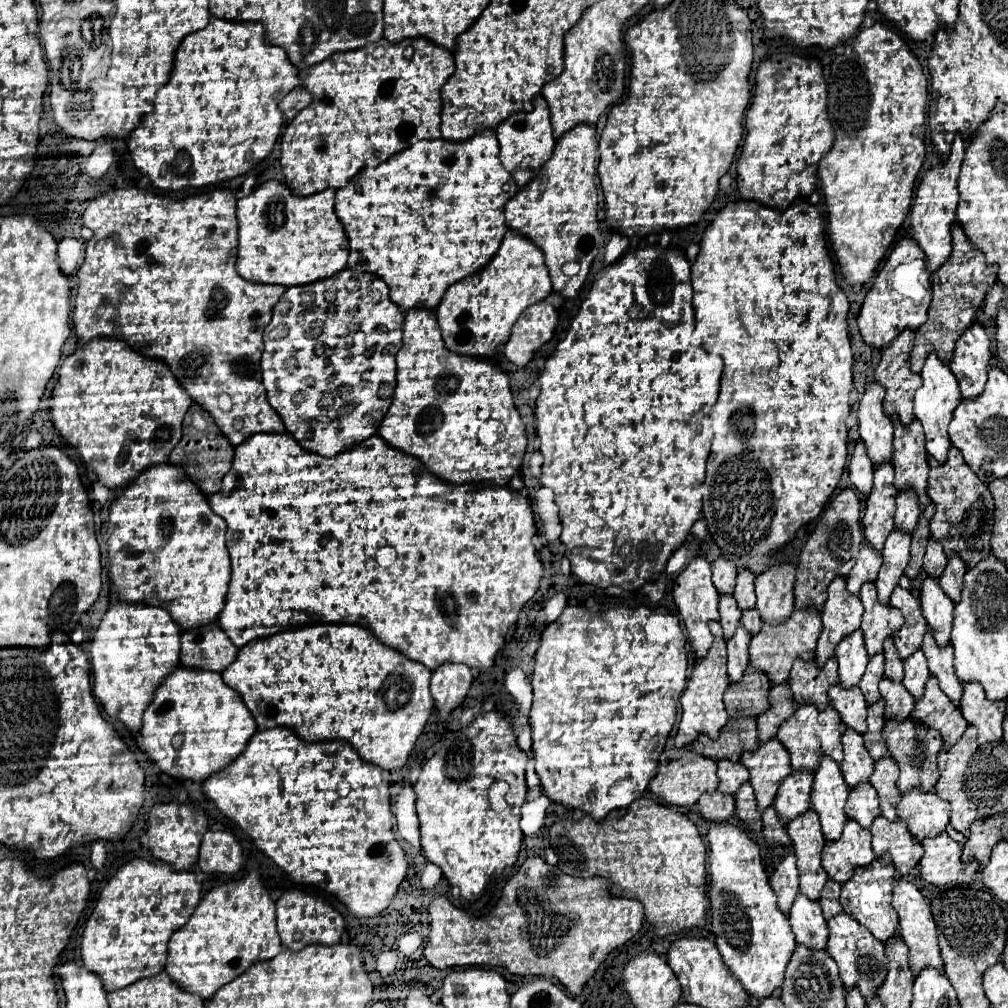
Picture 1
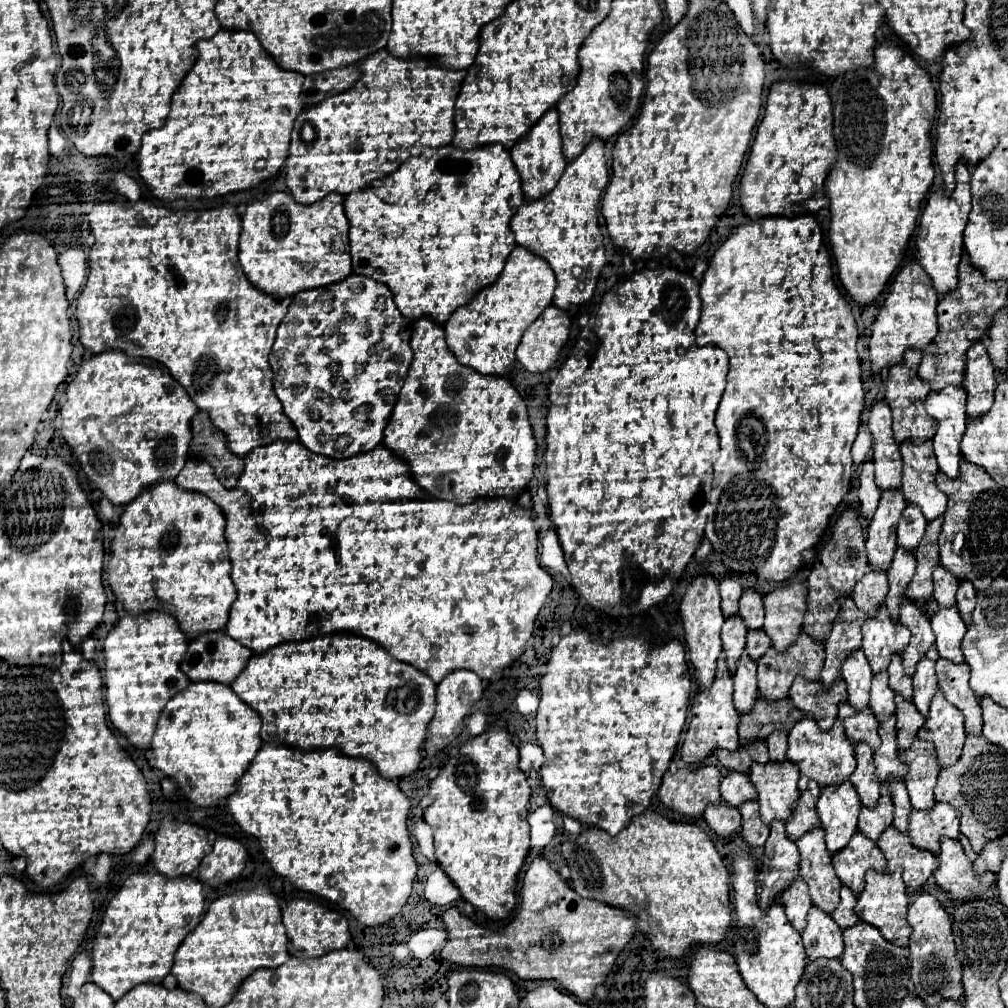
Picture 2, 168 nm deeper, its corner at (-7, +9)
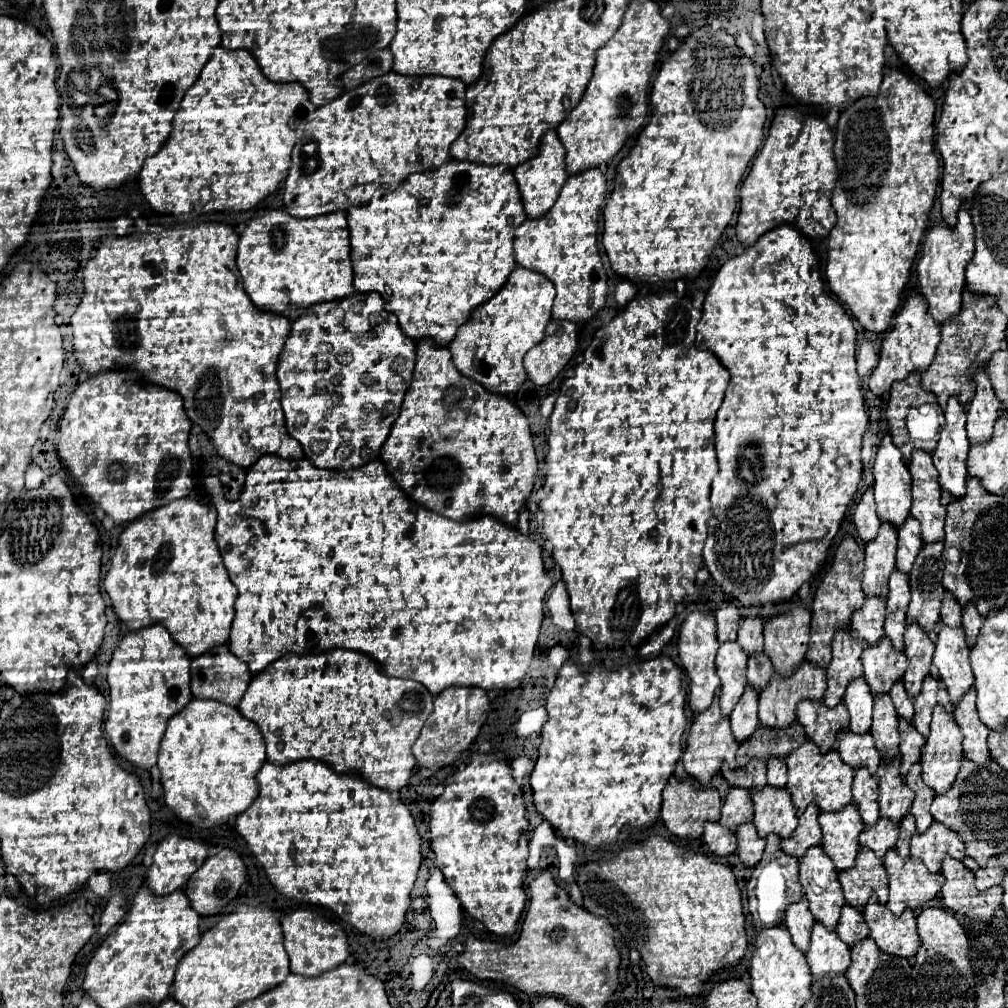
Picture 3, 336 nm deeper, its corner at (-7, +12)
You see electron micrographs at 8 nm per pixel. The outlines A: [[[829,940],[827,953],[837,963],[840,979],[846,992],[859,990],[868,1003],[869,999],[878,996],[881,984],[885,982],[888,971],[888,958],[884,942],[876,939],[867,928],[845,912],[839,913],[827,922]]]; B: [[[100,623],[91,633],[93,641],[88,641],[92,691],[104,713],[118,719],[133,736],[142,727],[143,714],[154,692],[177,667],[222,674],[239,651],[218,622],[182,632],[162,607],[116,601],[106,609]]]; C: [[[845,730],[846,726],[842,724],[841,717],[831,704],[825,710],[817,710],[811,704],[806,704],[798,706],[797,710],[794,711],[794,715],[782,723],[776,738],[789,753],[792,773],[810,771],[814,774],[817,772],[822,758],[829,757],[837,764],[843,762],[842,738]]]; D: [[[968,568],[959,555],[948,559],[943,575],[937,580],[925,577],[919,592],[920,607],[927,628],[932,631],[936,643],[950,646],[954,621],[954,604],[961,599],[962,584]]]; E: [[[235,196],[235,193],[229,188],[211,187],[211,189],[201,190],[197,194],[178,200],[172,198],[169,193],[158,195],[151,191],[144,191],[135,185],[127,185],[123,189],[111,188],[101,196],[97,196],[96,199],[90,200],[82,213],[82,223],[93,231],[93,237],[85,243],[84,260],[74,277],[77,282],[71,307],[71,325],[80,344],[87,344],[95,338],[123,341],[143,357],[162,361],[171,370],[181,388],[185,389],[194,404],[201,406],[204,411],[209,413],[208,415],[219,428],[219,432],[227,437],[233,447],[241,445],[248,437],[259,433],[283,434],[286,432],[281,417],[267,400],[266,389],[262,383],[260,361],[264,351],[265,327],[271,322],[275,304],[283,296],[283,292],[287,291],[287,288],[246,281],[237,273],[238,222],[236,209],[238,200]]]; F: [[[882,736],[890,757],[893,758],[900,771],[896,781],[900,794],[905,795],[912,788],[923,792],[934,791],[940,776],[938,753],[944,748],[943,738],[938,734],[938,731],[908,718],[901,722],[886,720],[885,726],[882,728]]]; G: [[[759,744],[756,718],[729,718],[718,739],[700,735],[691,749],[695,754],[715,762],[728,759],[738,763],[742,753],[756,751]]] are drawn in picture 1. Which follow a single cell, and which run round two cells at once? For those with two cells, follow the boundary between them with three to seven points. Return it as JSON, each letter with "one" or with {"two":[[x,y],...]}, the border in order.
{"A":"one","B":{"two":[[182,632],[179,636],[180,665]]},"C":"one","D":{"two":[[938,580],[940,588],[954,603]]},"E":"one","F":"one","G":"one"}

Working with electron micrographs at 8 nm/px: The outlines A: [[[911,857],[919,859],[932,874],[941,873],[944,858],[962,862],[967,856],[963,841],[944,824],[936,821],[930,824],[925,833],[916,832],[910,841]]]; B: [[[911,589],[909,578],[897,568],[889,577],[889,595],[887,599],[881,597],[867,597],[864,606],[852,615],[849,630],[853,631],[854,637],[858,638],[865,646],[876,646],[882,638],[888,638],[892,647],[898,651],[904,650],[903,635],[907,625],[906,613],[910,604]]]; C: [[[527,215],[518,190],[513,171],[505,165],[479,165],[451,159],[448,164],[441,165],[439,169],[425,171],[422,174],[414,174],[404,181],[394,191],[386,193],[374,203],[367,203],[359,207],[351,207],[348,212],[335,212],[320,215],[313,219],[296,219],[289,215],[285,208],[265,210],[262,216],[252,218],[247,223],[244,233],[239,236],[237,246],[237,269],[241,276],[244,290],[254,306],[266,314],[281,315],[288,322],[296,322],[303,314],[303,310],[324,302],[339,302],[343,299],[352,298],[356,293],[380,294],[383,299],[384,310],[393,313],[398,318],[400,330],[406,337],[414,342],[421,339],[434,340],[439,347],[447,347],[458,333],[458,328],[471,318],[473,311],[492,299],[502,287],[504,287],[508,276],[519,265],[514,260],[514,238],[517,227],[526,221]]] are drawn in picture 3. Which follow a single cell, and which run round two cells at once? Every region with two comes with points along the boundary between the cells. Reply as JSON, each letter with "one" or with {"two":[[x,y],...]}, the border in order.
{"A":"one","B":{"two":[[886,599],[883,622],[885,637]]},"C":{"two":[[347,212],[345,216],[349,234],[349,259],[352,269],[352,283],[357,292]]}}

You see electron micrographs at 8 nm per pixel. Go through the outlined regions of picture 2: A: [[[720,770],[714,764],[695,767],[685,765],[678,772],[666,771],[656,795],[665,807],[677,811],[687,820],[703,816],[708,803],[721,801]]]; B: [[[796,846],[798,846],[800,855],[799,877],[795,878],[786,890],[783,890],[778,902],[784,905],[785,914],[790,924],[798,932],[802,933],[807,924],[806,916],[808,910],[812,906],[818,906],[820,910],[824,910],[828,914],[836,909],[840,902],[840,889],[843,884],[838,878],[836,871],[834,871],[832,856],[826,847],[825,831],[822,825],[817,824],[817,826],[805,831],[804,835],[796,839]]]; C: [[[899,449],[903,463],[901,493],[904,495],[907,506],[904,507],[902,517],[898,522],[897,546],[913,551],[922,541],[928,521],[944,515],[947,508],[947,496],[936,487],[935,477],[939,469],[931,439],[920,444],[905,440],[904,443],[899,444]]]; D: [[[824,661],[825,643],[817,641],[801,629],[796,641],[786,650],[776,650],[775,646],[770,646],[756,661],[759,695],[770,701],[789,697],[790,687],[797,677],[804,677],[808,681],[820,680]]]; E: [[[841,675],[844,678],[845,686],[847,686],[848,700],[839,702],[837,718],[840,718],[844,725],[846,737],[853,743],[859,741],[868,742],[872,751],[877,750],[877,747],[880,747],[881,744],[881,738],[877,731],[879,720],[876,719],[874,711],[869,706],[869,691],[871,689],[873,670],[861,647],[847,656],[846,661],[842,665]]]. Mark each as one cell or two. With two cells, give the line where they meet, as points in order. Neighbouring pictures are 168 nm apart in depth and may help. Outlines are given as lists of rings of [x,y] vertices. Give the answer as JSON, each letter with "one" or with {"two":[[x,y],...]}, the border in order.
{"A":"one","B":{"two":[[799,877],[807,885],[810,901],[813,905]]},"C":{"two":[[907,503],[915,503],[927,521]]},"D":"one","E":{"two":[[847,701],[857,709],[868,705]]}}

